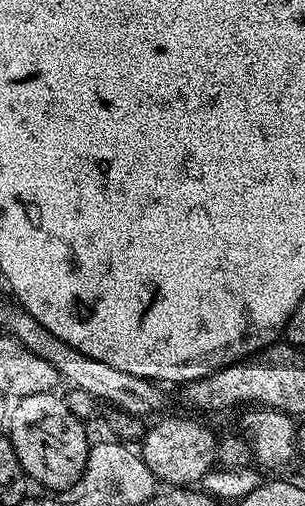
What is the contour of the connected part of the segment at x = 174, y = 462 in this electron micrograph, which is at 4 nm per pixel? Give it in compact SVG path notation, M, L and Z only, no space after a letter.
M165 417L146 431L145 438L139 444L139 452L158 482L169 487L193 487L204 473L214 468L217 442L218 438L213 437L207 426L189 417Z

